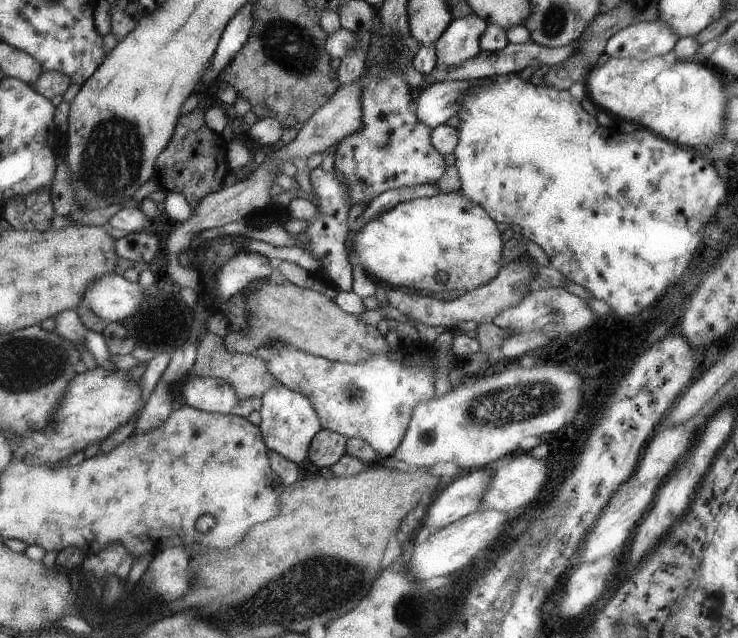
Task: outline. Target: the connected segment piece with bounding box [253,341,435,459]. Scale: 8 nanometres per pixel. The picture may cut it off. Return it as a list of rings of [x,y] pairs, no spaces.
[[[277,341],[263,345],[253,356],[260,358],[268,372],[283,386],[308,394],[322,420],[323,429],[347,439],[365,441],[384,459],[391,458],[401,446],[417,405],[435,396],[435,371],[430,366],[407,365],[382,354],[372,354],[368,360],[356,364],[342,363]]]

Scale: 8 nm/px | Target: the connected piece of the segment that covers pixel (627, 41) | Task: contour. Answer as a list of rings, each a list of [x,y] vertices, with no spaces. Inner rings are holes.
[[[664,22],[635,23],[618,30],[606,42],[604,54],[614,58],[636,58],[647,60],[663,57],[670,52],[679,38]]]

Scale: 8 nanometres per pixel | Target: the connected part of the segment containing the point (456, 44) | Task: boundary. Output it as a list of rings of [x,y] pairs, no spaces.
[[[475,13],[462,18],[452,17],[448,28],[434,44],[437,66],[456,66],[474,58],[482,51],[480,36],[488,26],[487,21]]]

